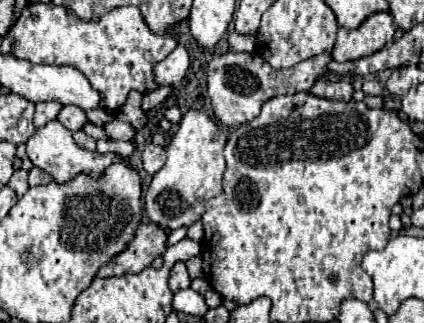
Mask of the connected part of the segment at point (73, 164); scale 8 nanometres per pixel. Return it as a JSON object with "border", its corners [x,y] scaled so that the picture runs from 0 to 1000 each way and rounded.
{"border":[[[118,375],[104,393],[85,399],[85,412],[61,443],[61,467],[80,517],[118,536],[132,567],[160,567],[189,536],[217,554],[236,554],[259,511],[292,498],[292,486],[283,486],[278,474],[231,474],[231,467],[208,467],[208,461],[184,455],[170,430],[170,412],[142,375]]]}

